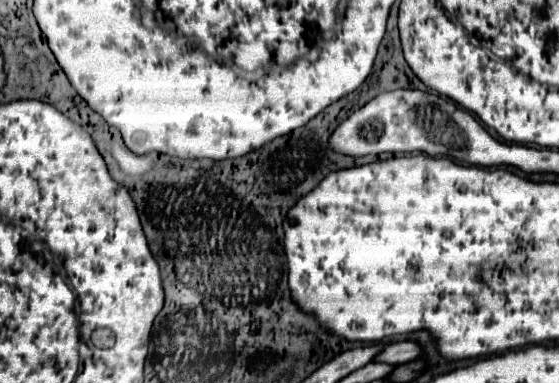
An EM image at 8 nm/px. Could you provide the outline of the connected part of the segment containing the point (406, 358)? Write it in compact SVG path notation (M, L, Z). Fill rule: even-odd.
M403 340L403 342L393 342L389 344L375 360L377 362L387 362L387 364L405 364L421 356L423 348L413 342L413 340Z

